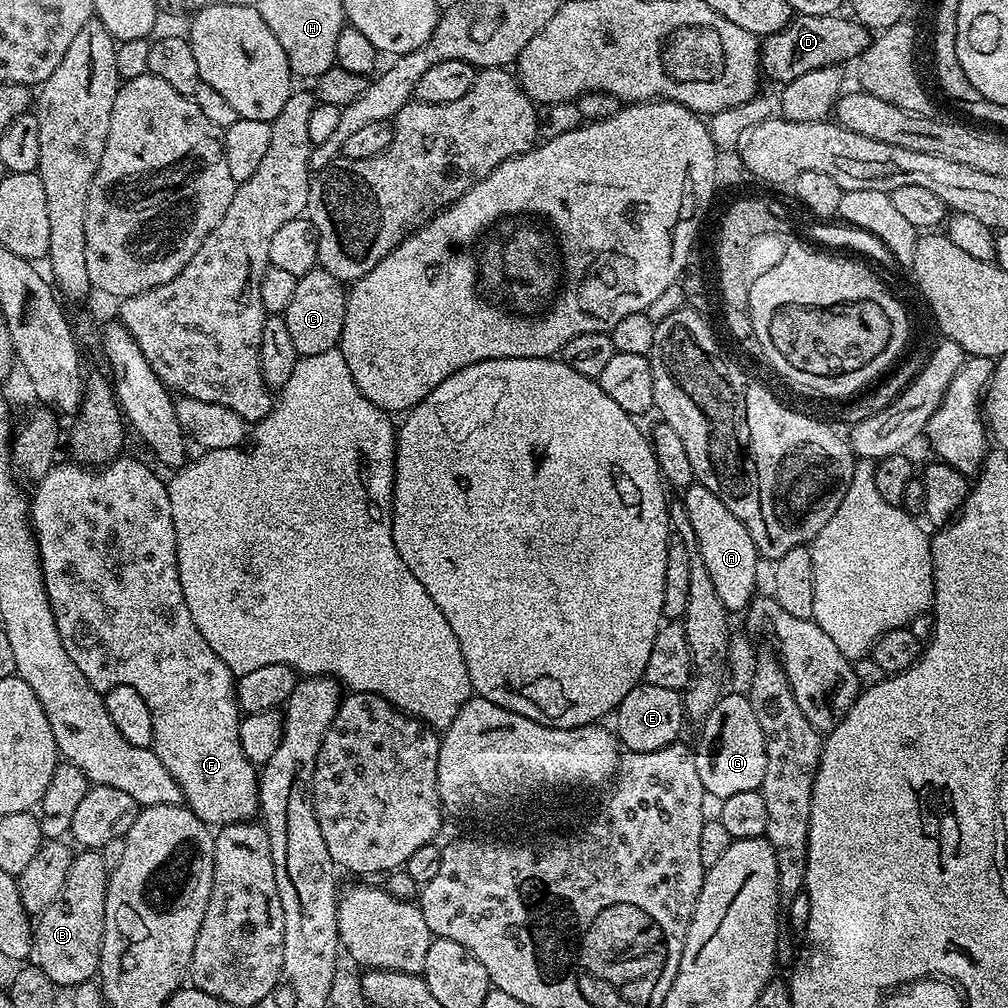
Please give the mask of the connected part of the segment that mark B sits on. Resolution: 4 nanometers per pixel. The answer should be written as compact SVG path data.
M77 851L72 858L70 874L66 874L62 894L58 894L58 898L54 898L54 902L50 902L48 909L35 921L32 937L34 964L57 989L72 990L99 973L108 873L99 851Z

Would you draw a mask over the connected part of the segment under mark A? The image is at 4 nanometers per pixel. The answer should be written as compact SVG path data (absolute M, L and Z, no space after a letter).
M693 482L688 488L683 489L682 499L690 514L690 526L694 526L695 547L700 549L702 562L710 574L710 579L714 581L714 591L718 593L718 598L722 598L722 606L726 606L732 614L736 614L739 608L747 609L757 595L756 567L762 564L761 557L754 546L754 538L750 538L746 526L742 526L742 522L734 518L730 510L726 510L726 502L722 502L718 494L706 490L706 486Z

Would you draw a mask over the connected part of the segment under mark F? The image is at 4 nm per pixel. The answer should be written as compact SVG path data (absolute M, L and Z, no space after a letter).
M128 455L117 456L99 470L75 462L53 463L51 470L35 485L36 493L31 493L30 523L36 538L36 549L40 552L40 567L44 569L44 585L50 598L54 622L58 626L62 646L66 646L66 654L74 658L78 670L86 674L86 678L98 691L106 694L114 686L134 686L134 690L142 694L146 706L150 706L152 711L152 725L156 731L155 739L158 741L162 766L166 766L174 782L178 782L183 803L187 808L209 826L243 824L251 821L260 811L260 778L257 765L252 764L250 758L246 758L246 754L242 754L242 746L238 742L242 711L234 695L234 677L226 662L222 662L222 658L218 658L218 654L210 650L210 642L202 638L198 626L194 626L194 618L190 618L190 606L184 604L180 571L176 561L174 514L170 514L167 483L156 477L154 469L147 468L142 461Z

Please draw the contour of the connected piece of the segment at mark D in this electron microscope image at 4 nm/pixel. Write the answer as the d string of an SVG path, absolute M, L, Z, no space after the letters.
M844 14L831 16L793 15L787 26L763 37L760 46L760 70L765 77L777 80L777 85L789 84L794 78L815 68L844 66L855 61L868 48L873 33L859 20Z

